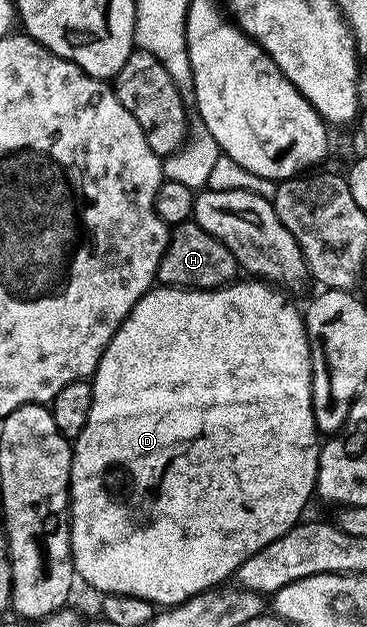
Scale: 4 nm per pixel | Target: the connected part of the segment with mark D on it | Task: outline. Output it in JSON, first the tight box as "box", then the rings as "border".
{"box":[70,280,322,608],"border":[[[237,280],[228,286],[220,286],[216,290],[185,290],[178,286],[157,285],[148,290],[134,304],[134,308],[126,316],[124,323],[114,332],[108,347],[102,352],[102,356],[96,365],[96,372],[90,379],[92,388],[92,403],[90,404],[90,416],[86,416],[86,428],[74,439],[72,447],[72,484],[70,487],[70,521],[72,524],[72,564],[75,573],[88,586],[100,590],[101,595],[125,594],[126,596],[138,596],[142,600],[151,602],[153,607],[167,608],[177,606],[194,596],[205,593],[213,588],[219,587],[235,575],[236,569],[254,552],[266,548],[266,544],[274,544],[278,536],[290,532],[290,528],[297,525],[305,517],[304,509],[308,501],[316,494],[316,474],[320,471],[320,448],[322,445],[321,435],[316,429],[314,412],[312,411],[312,353],[304,327],[304,315],[301,307],[296,307],[287,298],[285,291],[275,284],[269,284],[263,280]]]}

